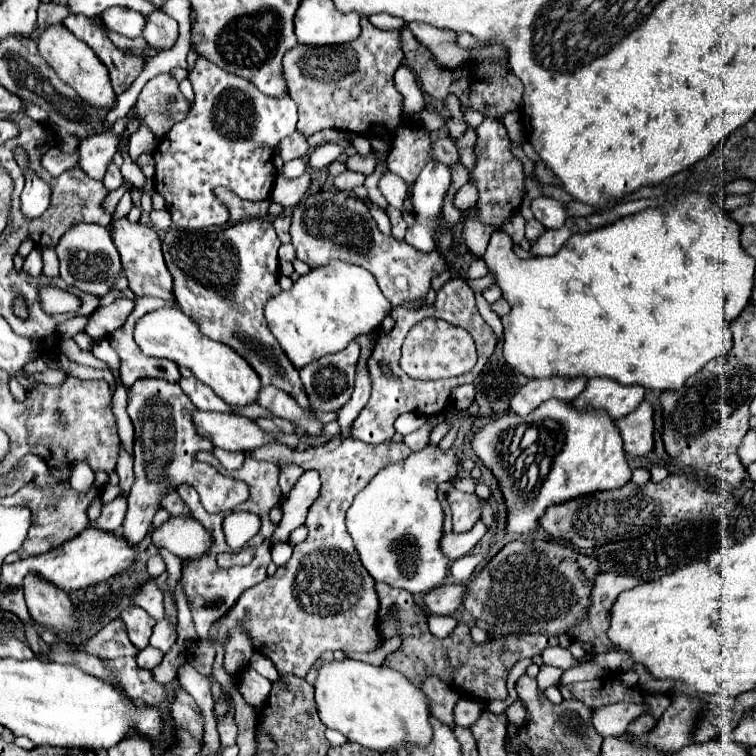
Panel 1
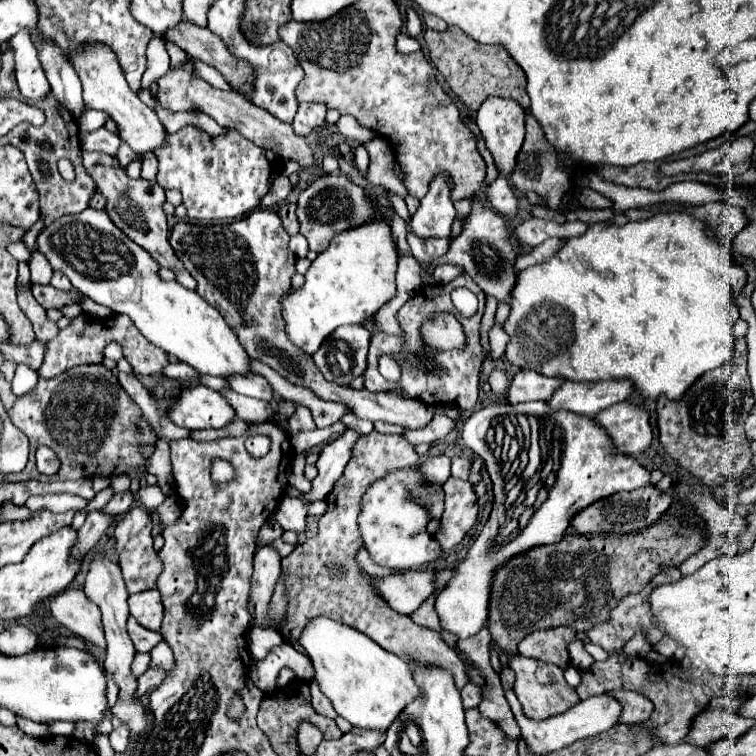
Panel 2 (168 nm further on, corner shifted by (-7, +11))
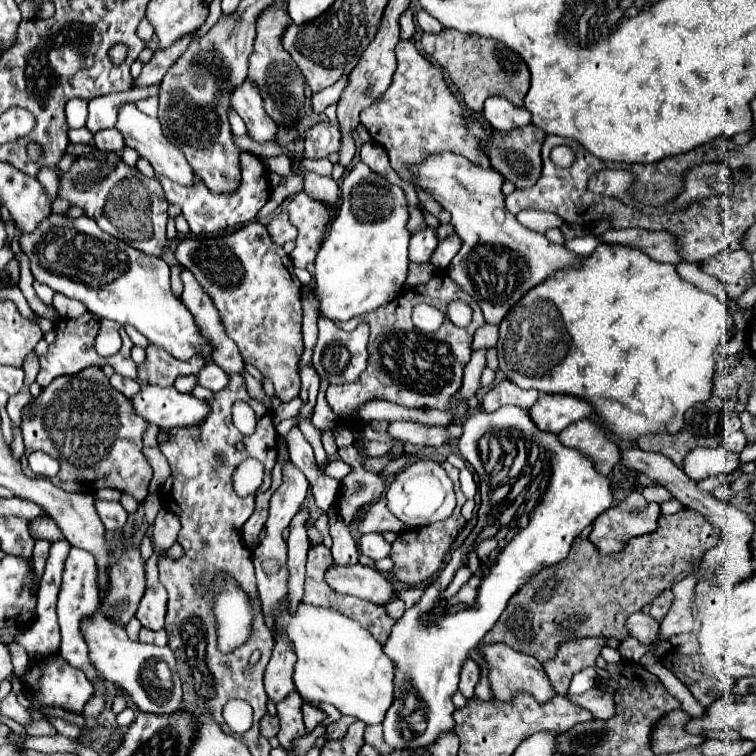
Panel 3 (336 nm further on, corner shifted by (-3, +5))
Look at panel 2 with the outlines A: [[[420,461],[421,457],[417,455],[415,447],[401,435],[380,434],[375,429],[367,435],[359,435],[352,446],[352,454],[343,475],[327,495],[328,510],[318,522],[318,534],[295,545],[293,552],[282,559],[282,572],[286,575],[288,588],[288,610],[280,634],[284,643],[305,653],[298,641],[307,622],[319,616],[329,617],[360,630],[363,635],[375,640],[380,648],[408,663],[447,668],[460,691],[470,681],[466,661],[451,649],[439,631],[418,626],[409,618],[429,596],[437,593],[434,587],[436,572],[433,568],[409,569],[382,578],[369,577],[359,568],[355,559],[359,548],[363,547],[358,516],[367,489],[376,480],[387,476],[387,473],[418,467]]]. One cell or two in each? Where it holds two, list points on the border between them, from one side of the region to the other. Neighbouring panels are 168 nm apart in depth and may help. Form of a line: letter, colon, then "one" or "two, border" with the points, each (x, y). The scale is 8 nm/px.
A: two, border (370, 577), (369, 582), (373, 589), (393, 609), (408, 615)

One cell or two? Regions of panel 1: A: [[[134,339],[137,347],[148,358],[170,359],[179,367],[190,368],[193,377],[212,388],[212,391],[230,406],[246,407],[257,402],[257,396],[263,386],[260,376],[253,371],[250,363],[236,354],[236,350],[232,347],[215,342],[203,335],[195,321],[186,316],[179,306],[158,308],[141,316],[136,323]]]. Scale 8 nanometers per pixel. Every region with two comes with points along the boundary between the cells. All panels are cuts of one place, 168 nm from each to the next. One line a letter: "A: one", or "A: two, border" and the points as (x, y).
A: one

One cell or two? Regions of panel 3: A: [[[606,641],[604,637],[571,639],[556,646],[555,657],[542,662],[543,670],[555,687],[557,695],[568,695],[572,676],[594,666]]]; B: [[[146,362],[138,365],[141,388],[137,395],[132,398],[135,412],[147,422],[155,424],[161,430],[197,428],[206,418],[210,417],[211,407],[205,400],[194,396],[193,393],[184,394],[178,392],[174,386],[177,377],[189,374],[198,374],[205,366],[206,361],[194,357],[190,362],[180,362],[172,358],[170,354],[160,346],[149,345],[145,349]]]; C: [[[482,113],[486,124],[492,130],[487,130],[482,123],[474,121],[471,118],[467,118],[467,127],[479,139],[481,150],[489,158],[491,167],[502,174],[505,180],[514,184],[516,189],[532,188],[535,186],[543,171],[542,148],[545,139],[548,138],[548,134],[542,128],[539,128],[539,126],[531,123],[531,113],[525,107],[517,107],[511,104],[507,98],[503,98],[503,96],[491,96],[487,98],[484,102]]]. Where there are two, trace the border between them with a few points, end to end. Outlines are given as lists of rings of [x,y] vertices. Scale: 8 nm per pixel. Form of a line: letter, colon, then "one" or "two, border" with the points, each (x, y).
A: one
B: two, border (141, 383), (145, 382), (161, 386), (173, 385)
C: two, border (530, 123), (513, 129), (507, 134), (498, 134), (491, 130)

